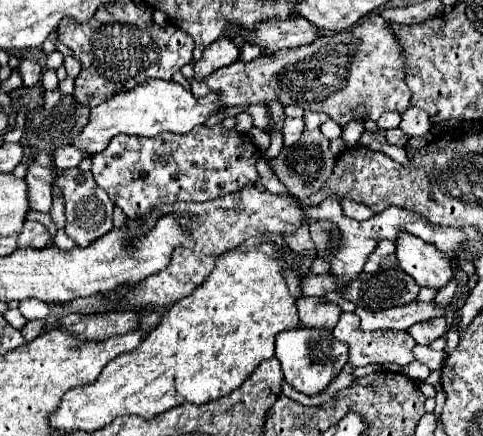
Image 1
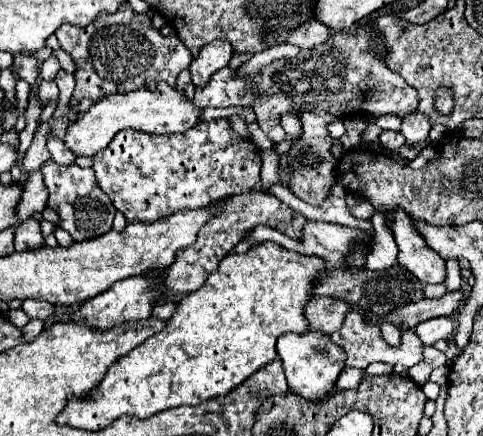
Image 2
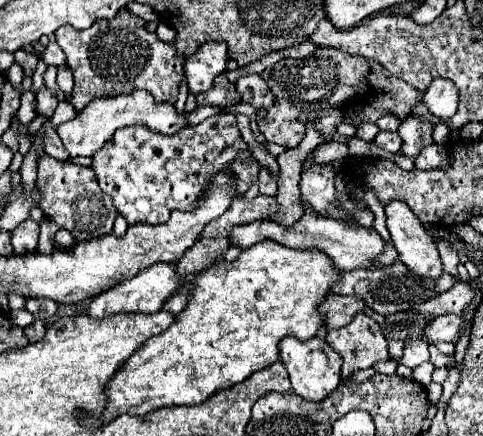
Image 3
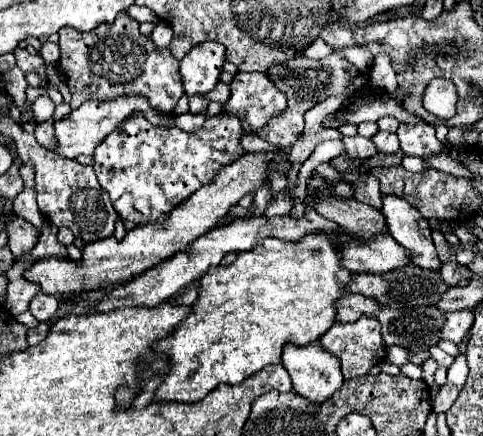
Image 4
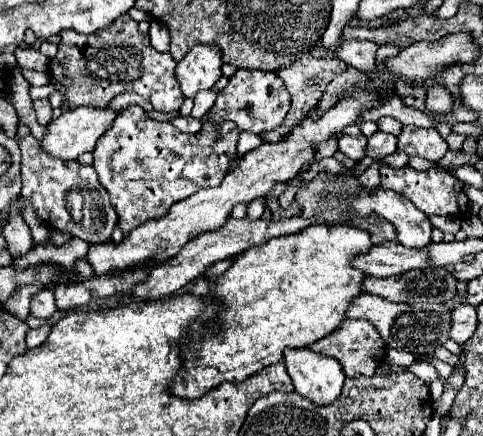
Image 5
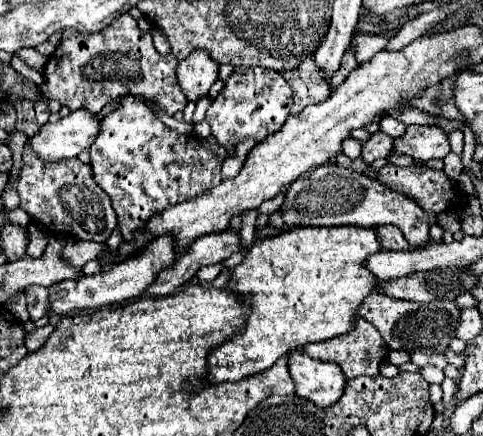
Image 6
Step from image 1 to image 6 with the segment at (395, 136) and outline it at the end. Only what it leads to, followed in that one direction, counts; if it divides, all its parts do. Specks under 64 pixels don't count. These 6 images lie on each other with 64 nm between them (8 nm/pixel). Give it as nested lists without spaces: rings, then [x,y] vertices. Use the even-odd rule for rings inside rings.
[[[384,132],[372,134],[370,140],[362,148],[362,160],[366,164],[372,164],[378,158],[388,158],[392,154],[392,144],[394,144],[394,140],[388,134],[384,134]]]

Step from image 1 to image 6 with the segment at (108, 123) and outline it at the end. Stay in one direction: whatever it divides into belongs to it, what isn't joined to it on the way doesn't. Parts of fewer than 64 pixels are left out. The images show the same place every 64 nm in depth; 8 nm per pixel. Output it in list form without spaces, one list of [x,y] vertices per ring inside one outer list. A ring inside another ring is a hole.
[[[76,110],[58,122],[48,122],[40,132],[28,140],[42,160],[56,162],[64,158],[76,158],[82,150],[92,146],[100,132],[100,118],[92,112]]]

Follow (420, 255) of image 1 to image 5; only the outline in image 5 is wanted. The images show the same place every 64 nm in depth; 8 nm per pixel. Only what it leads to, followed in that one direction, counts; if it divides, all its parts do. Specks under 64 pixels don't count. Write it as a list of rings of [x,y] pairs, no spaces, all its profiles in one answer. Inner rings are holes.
[[[320,174],[320,176],[316,176],[314,180],[310,180],[310,182],[306,182],[302,186],[302,190],[296,194],[296,202],[302,206],[302,218],[318,216],[326,224],[338,224],[342,214],[348,214],[352,210],[362,218],[366,218],[366,216],[370,216],[374,212],[374,214],[386,218],[396,228],[396,240],[402,246],[421,249],[432,242],[431,232],[433,226],[429,217],[418,210],[408,198],[404,198],[402,194],[396,194],[392,190],[382,190],[382,188],[368,190],[368,188],[360,186],[358,178],[354,178],[354,176]]]

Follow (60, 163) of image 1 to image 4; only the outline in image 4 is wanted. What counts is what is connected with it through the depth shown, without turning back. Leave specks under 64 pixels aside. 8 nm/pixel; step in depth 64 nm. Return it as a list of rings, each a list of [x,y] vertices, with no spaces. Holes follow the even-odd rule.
[[[42,122],[42,124],[38,124],[36,130],[34,130],[34,136],[36,136],[36,140],[38,140],[44,148],[56,152],[56,138],[54,138],[54,130],[52,130],[50,126],[52,126],[52,122]]]

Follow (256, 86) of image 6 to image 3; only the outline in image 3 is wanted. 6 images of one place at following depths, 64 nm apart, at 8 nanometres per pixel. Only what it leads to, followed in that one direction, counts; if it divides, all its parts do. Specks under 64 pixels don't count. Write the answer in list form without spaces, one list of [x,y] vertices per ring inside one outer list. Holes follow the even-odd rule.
[[[258,74],[240,78],[236,82],[236,88],[242,96],[242,102],[252,104],[256,110],[266,110],[274,104],[274,96],[272,96],[272,92],[268,92],[270,88],[264,84],[264,80]]]

